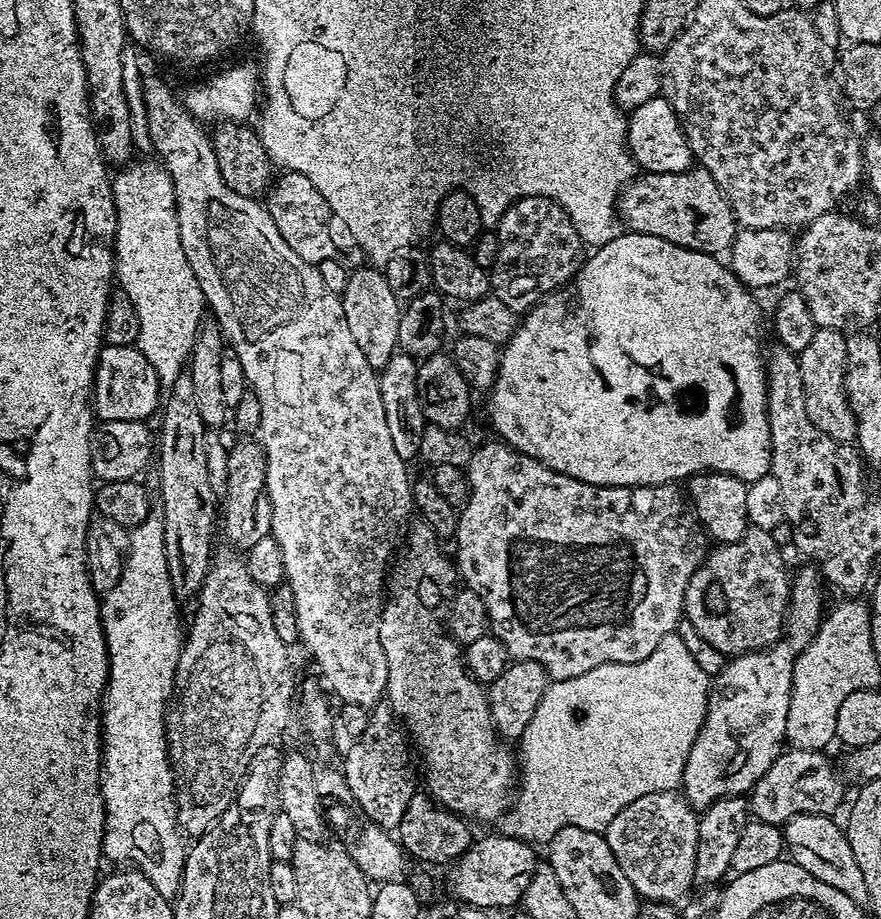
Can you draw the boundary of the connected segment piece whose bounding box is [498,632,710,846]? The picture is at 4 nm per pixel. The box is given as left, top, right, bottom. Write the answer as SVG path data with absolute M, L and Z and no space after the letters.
M676 633L666 634L662 642L642 662L633 664L603 664L586 674L578 674L578 678L566 678L565 680L552 680L548 684L545 693L541 695L538 708L534 712L530 724L518 739L518 791L514 796L514 803L509 812L498 820L499 831L506 836L512 836L515 840L524 840L533 846L547 845L548 841L558 834L566 826L578 826L582 830L594 830L603 833L610 822L617 817L618 812L638 798L646 794L654 794L656 791L674 791L681 787L684 778L686 758L698 738L698 734L704 725L704 719L708 713L708 694L710 691L710 678L694 662L690 650L686 650L686 642Z

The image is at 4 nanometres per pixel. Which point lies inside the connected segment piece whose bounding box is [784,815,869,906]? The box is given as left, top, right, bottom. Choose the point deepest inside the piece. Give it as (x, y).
(815, 842)

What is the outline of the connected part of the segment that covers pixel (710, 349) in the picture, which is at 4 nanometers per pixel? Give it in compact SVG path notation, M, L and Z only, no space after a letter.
M626 230L593 252L596 253L581 263L580 271L574 277L576 293L567 296L564 290L549 292L519 321L515 334L503 349L496 382L490 389L492 428L500 435L497 437L558 474L603 488L684 482L700 472L728 472L745 482L755 480L758 474L771 473L768 381L766 360L762 352L760 356L760 312L752 297L755 295L744 287L727 263L719 264L715 255L695 252L650 234Z

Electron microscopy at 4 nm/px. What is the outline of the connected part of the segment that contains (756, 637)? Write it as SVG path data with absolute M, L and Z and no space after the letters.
M753 527L748 530L740 541L734 544L723 544L713 547L708 555L704 557L704 561L700 563L700 568L690 578L690 586L686 590L686 598L684 599L684 616L687 623L694 626L694 630L698 630L698 634L702 634L702 638L706 638L706 642L710 642L710 646L714 646L714 650L724 653L725 657L735 658L744 655L746 652L759 652L762 648L771 648L777 640L781 639L784 628L784 616L790 612L790 572L784 569L784 556L780 553L780 548L776 545L775 535L771 531L764 531L760 528Z

